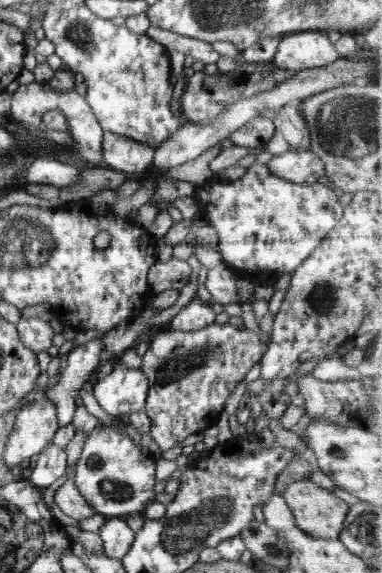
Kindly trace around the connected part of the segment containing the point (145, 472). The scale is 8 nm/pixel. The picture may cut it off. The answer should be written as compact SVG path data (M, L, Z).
M98 424L86 433L73 480L88 505L98 514L119 518L144 510L154 499L156 475L154 460L142 452L132 438L115 428Z

